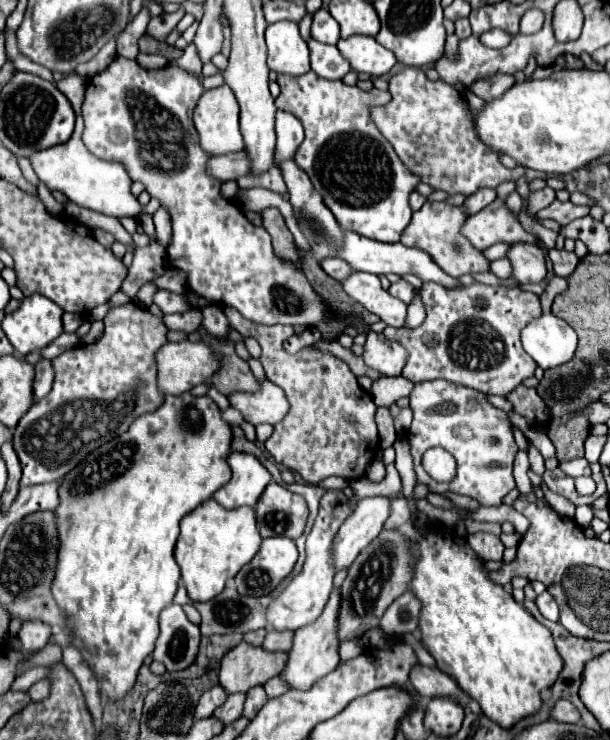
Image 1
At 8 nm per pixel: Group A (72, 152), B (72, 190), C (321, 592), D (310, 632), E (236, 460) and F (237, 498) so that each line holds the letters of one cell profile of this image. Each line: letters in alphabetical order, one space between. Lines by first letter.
A B
C
D
E F

